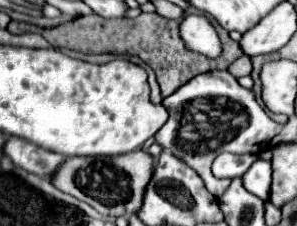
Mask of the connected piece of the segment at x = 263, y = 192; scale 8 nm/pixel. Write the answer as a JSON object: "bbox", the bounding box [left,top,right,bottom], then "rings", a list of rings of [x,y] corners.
{"bbox":[243,161,271,199],"rings":[[[255,161],[251,169],[243,175],[245,189],[251,193],[257,193],[261,199],[269,197],[269,187],[271,187],[271,161]]]}

